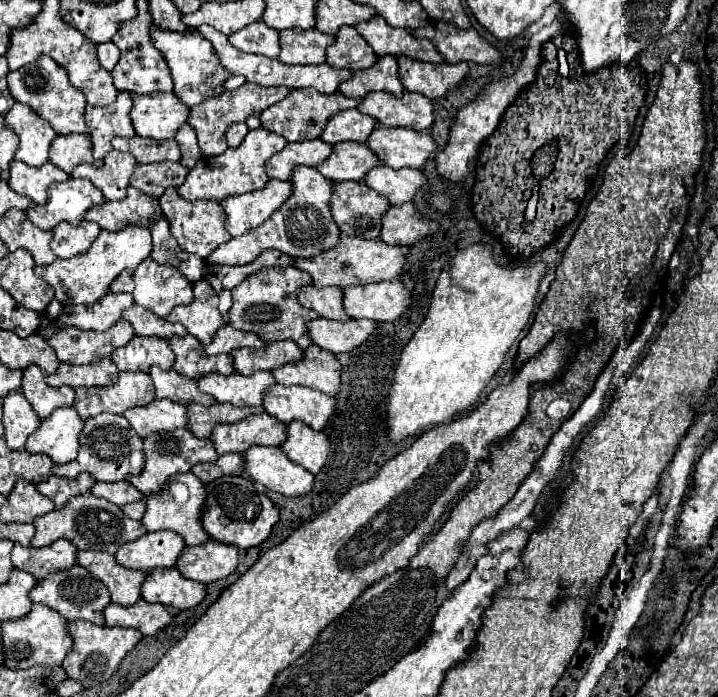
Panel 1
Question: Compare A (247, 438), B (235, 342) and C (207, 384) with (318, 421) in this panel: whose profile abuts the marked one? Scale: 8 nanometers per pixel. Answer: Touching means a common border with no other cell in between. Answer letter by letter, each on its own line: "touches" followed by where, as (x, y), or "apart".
A: touches (275, 417)
B: apart
C: touches (266, 392)

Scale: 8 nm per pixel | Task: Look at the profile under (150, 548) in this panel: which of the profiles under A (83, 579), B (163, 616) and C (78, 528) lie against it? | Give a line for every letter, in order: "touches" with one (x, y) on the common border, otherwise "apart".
A: apart
B: apart
C: touches (130, 542)

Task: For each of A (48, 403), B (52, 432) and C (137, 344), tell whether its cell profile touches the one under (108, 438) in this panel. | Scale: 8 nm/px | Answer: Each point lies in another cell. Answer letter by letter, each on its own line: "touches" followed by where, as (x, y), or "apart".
A: apart
B: touches (78, 450)
C: apart

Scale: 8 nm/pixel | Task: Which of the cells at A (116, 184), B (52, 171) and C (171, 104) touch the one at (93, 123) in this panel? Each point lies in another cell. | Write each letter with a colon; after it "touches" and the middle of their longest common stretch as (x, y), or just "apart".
A: touches (106, 154)
B: apart
C: touches (129, 114)

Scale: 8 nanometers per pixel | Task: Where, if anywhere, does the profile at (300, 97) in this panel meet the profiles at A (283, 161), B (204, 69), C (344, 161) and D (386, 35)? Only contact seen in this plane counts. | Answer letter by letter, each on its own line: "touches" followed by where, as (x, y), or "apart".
A: touches (304, 140)
B: apart
C: apart
D: apart

